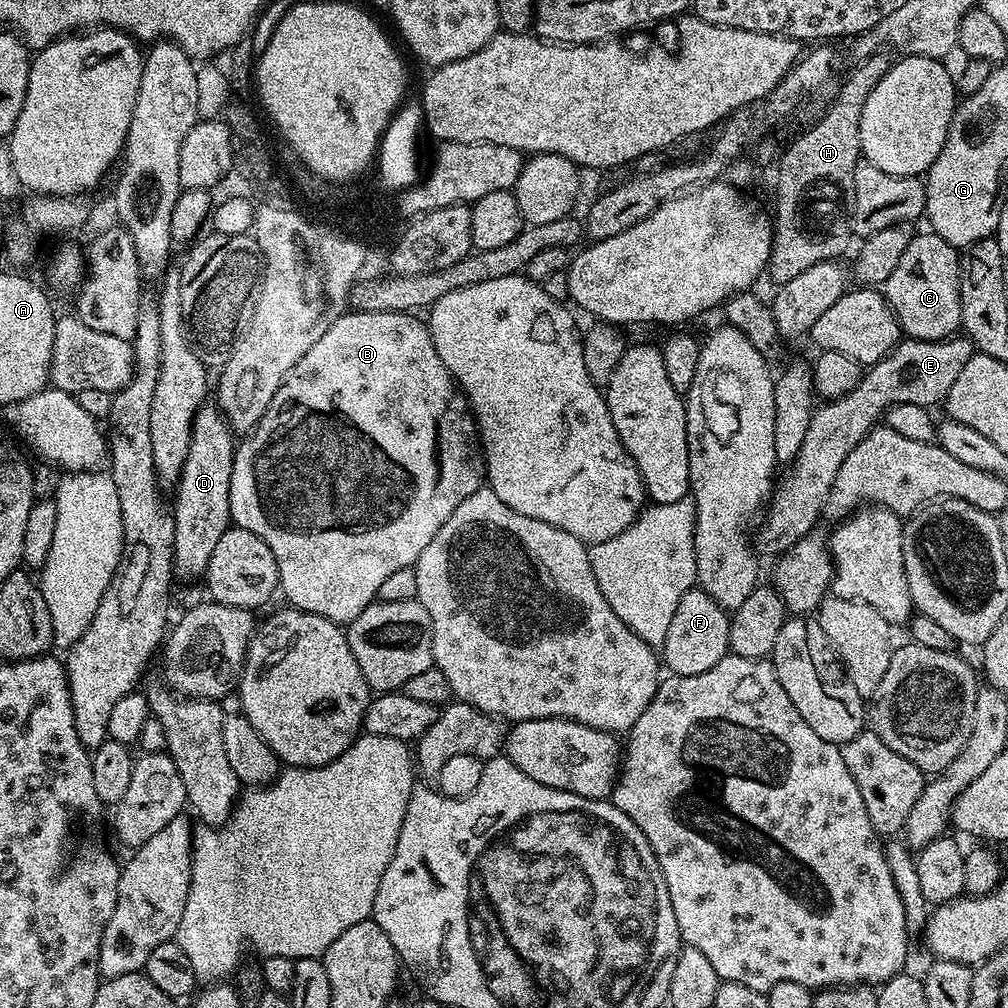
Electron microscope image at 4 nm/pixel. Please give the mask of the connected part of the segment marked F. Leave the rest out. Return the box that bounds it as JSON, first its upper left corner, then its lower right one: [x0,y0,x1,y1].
[662,586,729,676]

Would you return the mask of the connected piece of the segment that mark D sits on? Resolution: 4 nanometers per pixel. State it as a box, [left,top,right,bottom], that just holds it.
[171,403,238,577]

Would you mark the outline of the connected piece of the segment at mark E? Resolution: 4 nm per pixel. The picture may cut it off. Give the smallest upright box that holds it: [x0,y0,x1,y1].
[759,334,973,558]

